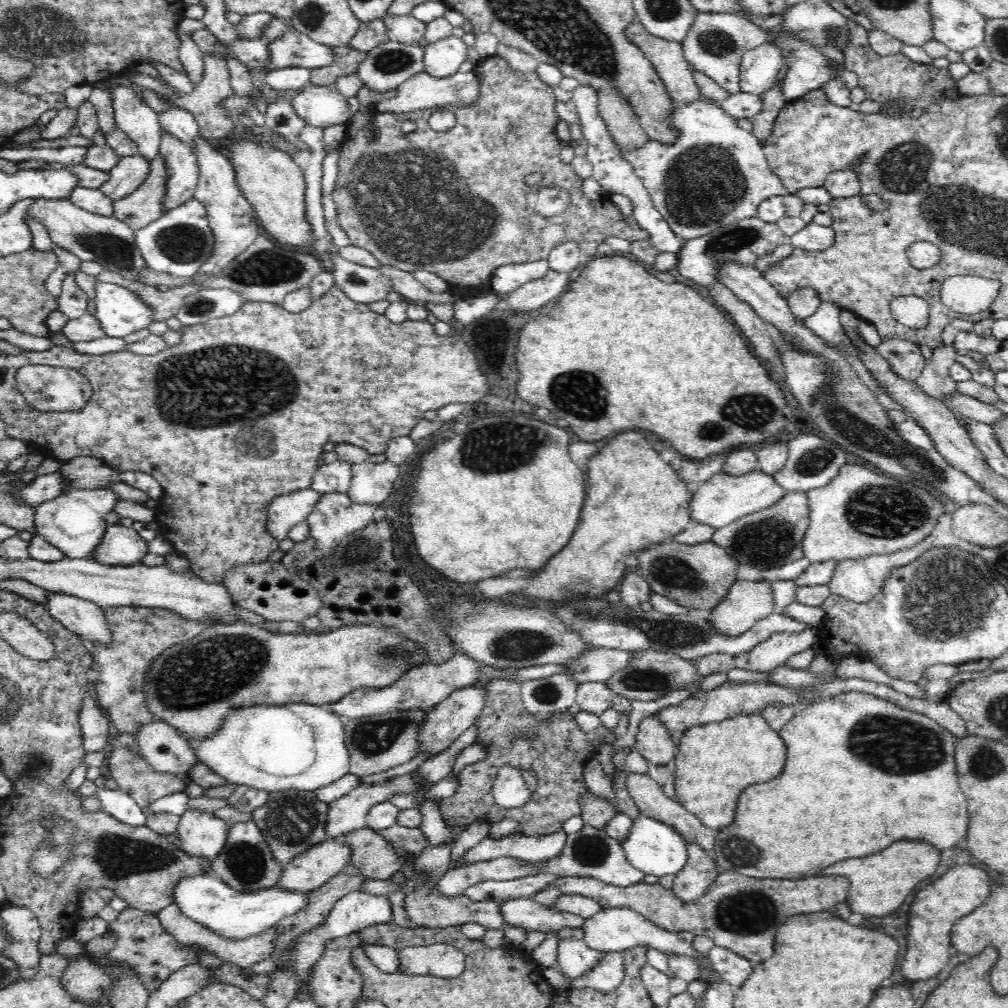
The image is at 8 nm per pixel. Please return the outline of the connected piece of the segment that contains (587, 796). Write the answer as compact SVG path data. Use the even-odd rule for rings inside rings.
M589 790L579 800L584 825L606 830L606 824L617 814L617 806Z

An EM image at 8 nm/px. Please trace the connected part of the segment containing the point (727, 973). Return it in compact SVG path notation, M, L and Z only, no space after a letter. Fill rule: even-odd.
M714 946L708 955L711 967L721 979L731 984L736 990L740 988L743 982L752 974L754 962L736 954L732 950Z

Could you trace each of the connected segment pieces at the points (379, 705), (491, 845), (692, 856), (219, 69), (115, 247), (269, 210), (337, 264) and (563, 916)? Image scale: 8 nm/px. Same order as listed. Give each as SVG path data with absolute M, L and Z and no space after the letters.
M454 653L450 660L446 660L444 664L433 664L426 662L408 670L400 680L396 680L390 686L382 688L358 688L352 690L350 694L346 694L342 700L332 703L332 711L338 714L340 718L362 718L374 716L377 714L389 713L393 710L416 710L422 709L430 712L434 706L448 698L454 690L463 686L470 686L478 682L478 678L487 678L488 680L496 680L500 678L513 680L514 682L526 682L528 680L536 680L538 678L548 678L555 674L564 673L564 665L543 664L540 666L529 666L517 669L498 668L486 663L475 661L464 653Z
M564 830L542 836L508 834L500 840L487 838L466 852L466 863L474 864L500 857L516 857L529 862L542 862L560 854L566 846L568 834Z
M690 844L686 866L676 874L673 891L684 902L696 902L720 874L714 857L700 845Z
M214 51L203 55L204 74L203 79L196 85L196 88L191 93L180 93L175 100L175 106L181 106L184 110L190 112L198 123L199 136L207 140L208 144L218 143L224 136L230 134L236 126L236 117L229 116L221 104L233 93L233 88L230 82L230 73L227 67L227 61L224 57Z
M35 198L27 208L25 220L33 218L41 222L48 231L55 246L69 250L80 260L94 260L102 264L104 269L118 272L125 278L139 280L142 267L145 264L143 255L136 245L135 230L117 218L102 216L84 208L80 208L68 198L46 199Z
M243 139L233 142L230 147L230 162L236 173L237 185L262 222L262 228L277 242L315 253L312 248L312 225L306 219L304 207L306 181L302 169L286 150L277 148L277 144L267 147Z
M330 241L327 252L333 255L334 285L340 287L351 301L368 304L385 299L392 291L392 281L380 269L360 266L339 255L339 248Z
M518 897L498 903L505 925L523 928L529 934L533 931L548 934L566 926L580 928L585 922L585 918L579 914L558 912L531 898Z

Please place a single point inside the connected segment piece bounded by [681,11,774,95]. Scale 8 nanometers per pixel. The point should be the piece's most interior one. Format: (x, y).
(714, 45)

